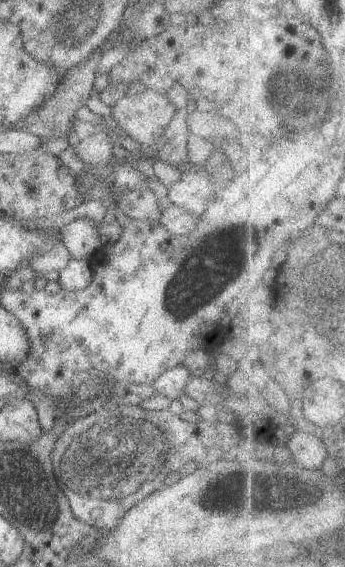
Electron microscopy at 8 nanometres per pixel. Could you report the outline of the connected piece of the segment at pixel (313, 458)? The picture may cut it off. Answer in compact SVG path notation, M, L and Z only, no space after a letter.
M310 432L294 434L290 442L290 450L294 452L296 460L306 468L322 468L328 458L326 442Z

